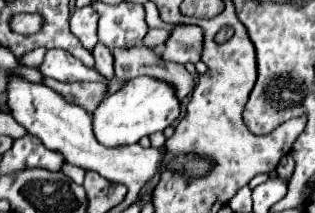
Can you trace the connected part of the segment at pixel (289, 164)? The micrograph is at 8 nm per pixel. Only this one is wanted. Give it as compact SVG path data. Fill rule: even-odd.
M286 155L286 157L284 157L284 159L282 159L282 161L280 161L280 165L278 165L278 169L276 169L276 171L278 171L278 175L280 178L284 179L284 180L290 180L293 172L295 169L295 162L292 158L292 156Z

